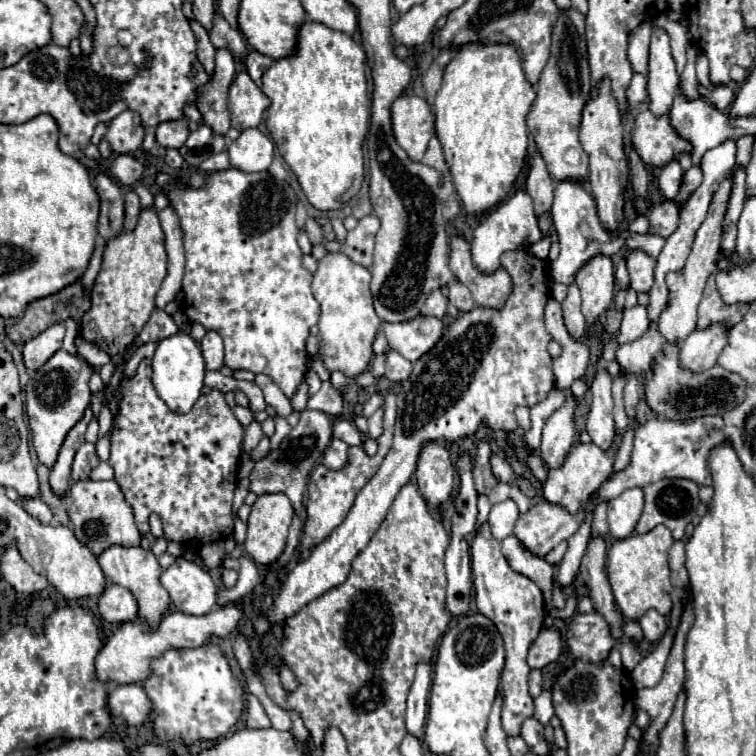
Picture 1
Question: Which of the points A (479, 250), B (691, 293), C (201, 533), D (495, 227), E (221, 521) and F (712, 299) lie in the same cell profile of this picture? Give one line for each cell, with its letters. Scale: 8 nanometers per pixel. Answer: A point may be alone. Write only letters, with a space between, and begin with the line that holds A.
A D
B
C E
F

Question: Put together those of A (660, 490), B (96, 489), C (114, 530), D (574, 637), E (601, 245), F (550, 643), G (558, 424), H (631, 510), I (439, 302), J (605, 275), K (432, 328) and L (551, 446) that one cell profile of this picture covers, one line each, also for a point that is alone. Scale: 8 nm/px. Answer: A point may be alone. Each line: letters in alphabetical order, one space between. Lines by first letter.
A
B C
D
E
F
G L
H
I
J
K

